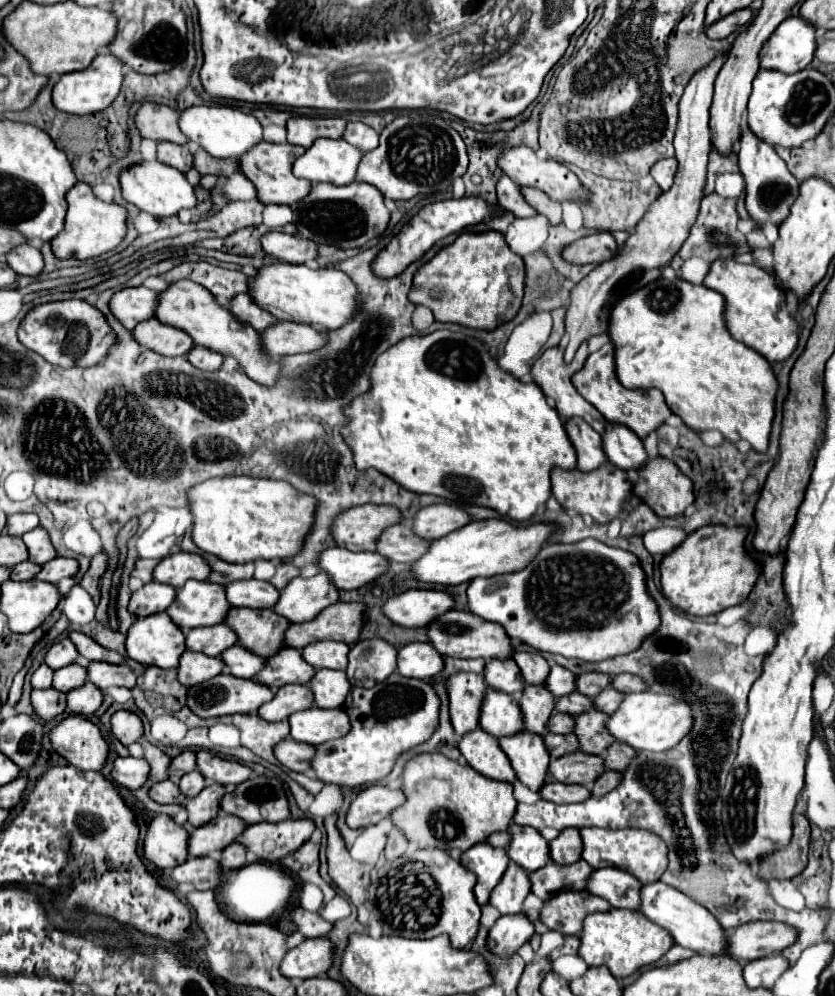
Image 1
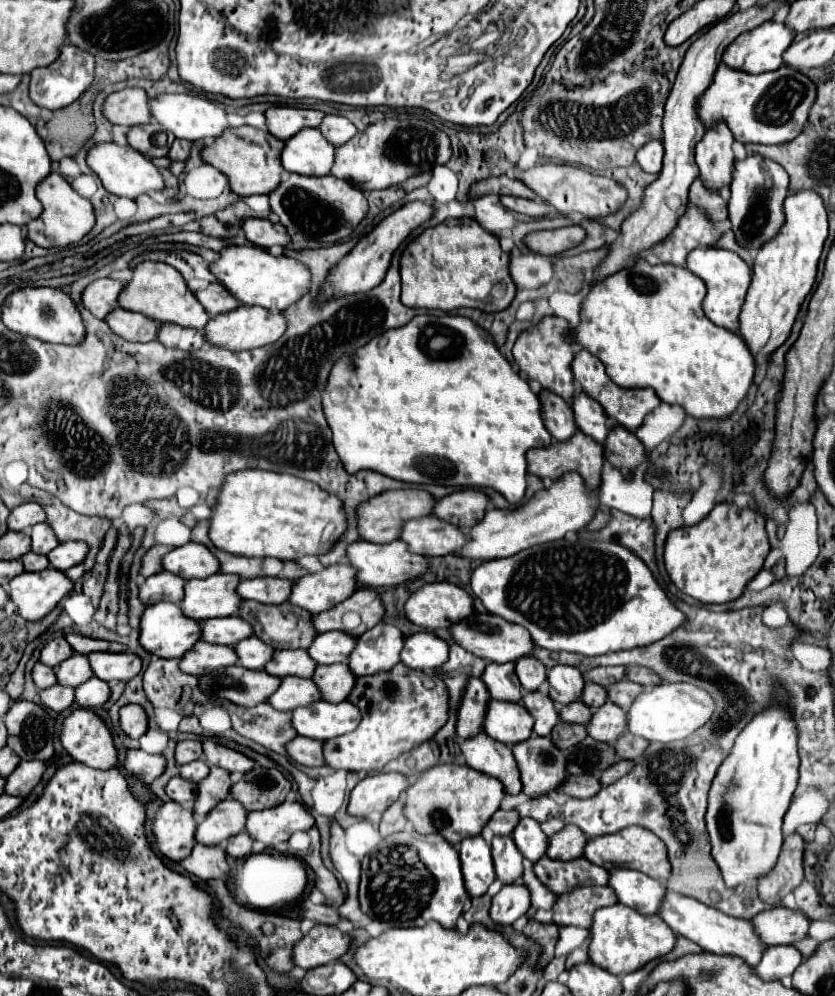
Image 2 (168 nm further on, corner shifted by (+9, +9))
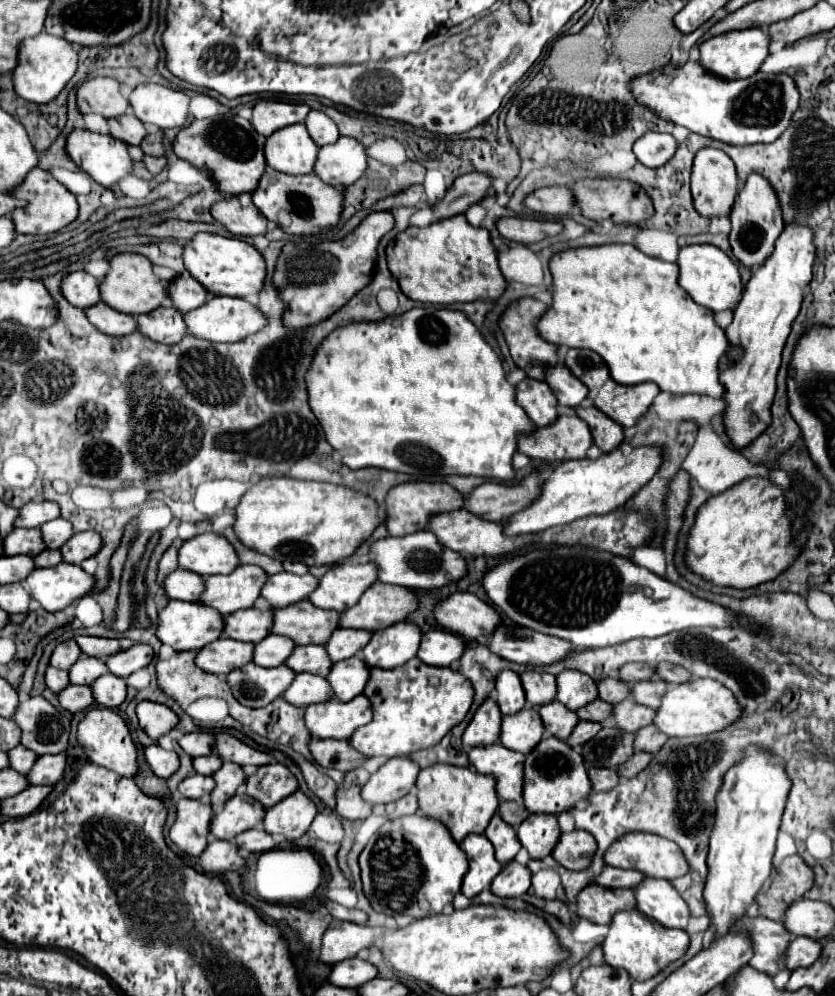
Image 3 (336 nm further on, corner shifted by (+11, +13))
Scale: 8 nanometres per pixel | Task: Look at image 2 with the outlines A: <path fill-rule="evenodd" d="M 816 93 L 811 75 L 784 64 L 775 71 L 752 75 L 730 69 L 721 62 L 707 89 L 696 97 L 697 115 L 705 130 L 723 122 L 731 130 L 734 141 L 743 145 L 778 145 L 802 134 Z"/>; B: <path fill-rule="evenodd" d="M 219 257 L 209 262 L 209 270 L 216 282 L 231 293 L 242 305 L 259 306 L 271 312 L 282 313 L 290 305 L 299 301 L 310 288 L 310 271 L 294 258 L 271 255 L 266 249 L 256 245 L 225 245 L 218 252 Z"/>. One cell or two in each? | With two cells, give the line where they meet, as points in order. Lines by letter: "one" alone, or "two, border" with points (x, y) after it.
A: one
B: one

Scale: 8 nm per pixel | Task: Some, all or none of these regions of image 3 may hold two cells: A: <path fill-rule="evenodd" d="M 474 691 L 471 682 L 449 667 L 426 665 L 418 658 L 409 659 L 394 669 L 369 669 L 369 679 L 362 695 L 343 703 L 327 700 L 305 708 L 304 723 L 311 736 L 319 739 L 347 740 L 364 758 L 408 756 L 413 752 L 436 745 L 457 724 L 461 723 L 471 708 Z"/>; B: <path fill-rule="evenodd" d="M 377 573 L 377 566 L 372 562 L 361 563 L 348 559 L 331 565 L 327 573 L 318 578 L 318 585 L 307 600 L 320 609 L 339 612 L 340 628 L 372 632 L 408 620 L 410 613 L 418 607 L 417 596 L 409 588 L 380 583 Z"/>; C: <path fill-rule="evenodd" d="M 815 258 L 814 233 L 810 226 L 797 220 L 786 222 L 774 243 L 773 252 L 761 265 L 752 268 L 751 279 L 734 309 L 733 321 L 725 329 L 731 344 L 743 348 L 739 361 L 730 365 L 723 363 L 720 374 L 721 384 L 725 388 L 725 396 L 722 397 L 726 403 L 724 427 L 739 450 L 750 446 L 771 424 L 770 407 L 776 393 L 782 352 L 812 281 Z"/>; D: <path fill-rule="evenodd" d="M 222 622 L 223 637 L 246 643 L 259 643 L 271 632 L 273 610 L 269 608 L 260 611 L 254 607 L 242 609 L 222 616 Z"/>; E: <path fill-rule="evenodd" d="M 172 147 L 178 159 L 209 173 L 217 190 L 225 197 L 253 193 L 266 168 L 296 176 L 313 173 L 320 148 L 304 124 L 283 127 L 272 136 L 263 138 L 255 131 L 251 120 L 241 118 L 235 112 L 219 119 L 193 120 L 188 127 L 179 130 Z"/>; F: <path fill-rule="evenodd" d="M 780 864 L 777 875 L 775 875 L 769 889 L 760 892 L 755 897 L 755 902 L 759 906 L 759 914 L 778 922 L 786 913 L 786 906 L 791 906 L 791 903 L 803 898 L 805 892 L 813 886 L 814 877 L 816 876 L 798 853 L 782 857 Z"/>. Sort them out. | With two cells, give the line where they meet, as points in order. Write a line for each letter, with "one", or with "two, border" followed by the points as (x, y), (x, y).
A: two, border (364, 694), (370, 702), (372, 717), (369, 722), (358, 727), (348, 739)
B: two, border (377, 581), (370, 585), (353, 604), (339, 613)
C: one
D: one
E: two, border (266, 138), (263, 151), (268, 167)
F: one

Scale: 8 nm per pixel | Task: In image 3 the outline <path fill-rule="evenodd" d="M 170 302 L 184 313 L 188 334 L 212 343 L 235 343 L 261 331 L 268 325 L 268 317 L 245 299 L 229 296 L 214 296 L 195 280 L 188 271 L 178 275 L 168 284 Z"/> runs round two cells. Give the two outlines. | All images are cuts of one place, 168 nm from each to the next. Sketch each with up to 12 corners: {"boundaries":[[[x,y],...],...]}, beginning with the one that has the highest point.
{"boundaries":[[[188,271],[168,284],[170,302],[190,313],[213,299]],[[213,296],[184,313],[188,334],[235,343],[268,317],[245,299]]]}

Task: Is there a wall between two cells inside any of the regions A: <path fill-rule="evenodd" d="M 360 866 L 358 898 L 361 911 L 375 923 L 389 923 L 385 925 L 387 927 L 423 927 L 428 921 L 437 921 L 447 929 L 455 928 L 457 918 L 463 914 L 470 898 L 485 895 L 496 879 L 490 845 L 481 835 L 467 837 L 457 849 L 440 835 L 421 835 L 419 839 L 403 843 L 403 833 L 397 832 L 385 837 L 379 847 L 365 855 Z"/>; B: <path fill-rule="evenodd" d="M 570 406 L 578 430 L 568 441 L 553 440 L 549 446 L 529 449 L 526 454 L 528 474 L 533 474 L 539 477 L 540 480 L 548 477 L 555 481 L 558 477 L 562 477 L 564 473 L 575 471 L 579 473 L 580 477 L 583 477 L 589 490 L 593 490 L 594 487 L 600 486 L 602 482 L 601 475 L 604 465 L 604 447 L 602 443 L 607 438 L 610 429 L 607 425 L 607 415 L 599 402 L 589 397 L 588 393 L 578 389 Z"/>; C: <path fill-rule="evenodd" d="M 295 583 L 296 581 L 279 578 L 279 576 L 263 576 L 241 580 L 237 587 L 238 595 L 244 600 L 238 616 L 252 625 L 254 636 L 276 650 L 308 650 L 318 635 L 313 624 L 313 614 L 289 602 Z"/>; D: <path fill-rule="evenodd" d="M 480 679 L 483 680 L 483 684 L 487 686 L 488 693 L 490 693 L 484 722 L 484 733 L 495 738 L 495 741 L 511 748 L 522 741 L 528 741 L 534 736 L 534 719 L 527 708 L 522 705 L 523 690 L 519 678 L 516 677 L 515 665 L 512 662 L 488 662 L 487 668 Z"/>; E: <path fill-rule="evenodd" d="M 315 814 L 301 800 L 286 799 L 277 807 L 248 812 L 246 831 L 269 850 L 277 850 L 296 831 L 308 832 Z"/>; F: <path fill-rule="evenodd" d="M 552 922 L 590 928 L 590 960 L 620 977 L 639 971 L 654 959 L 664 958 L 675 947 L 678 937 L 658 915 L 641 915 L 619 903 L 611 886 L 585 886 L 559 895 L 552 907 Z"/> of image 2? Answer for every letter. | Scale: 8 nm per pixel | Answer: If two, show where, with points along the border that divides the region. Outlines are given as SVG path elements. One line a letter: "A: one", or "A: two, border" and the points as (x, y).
A: two, border (458, 849), (463, 884), (470, 897)
B: two, border (578, 430), (580, 429), (601, 444)
C: two, border (244, 600), (251, 599), (266, 604), (288, 602)
D: two, border (490, 698), (494, 697), (497, 700), (521, 702)
E: one
F: two, border (618, 902), (599, 908), (593, 914), (590, 928)

